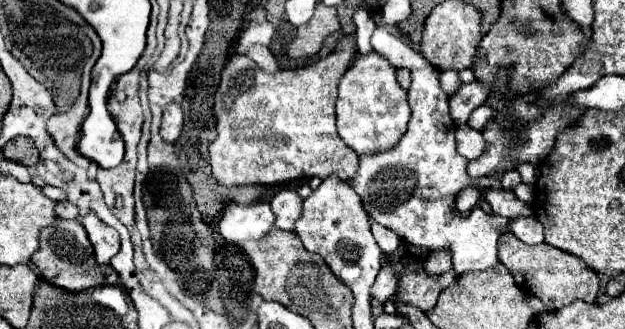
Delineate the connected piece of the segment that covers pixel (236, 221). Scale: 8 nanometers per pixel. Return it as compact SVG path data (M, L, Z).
M230 203L220 221L220 233L228 243L240 243L248 239L258 239L274 229L274 213L270 203L236 205Z

